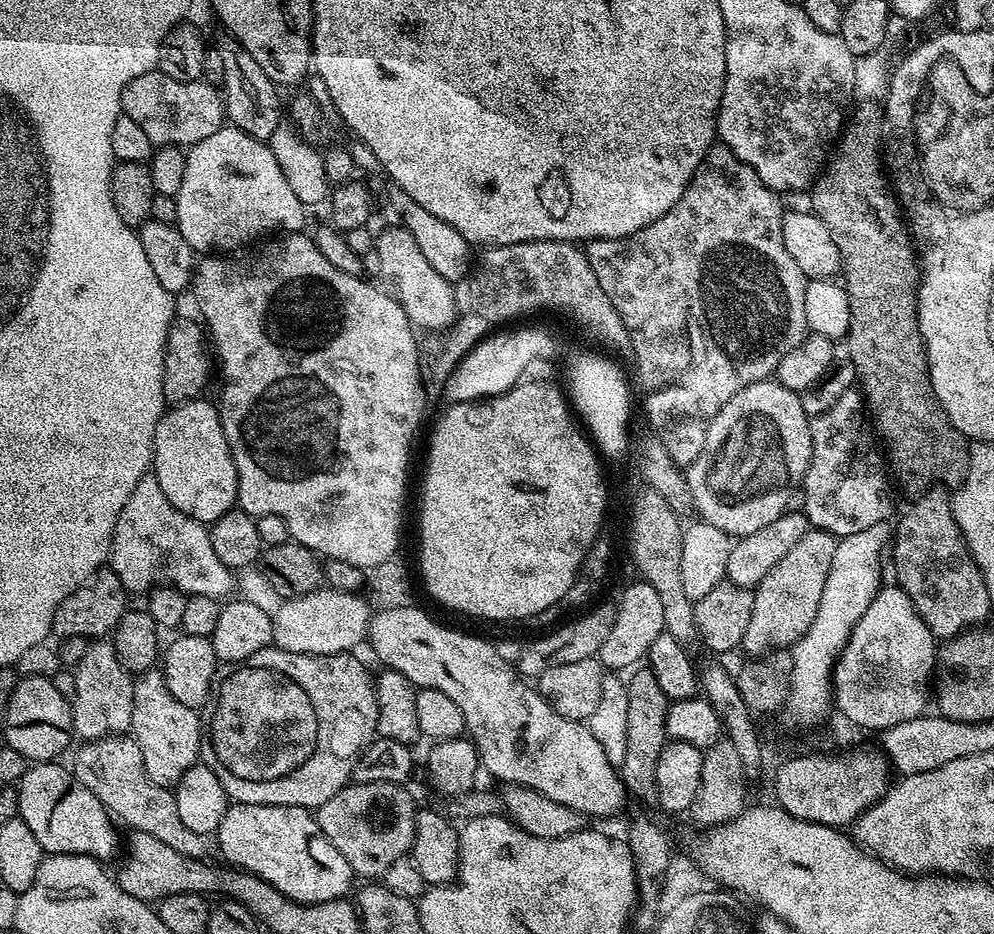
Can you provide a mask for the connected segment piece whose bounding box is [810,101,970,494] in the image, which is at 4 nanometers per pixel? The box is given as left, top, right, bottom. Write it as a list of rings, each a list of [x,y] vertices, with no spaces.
[[[862,101],[851,109],[846,127],[841,131],[830,159],[811,185],[812,211],[822,218],[822,222],[826,222],[826,230],[830,230],[834,246],[838,246],[842,283],[850,298],[846,356],[854,362],[859,391],[870,413],[871,423],[876,423],[874,428],[886,449],[895,483],[900,483],[911,494],[923,494],[933,486],[947,486],[955,490],[968,473],[970,441],[960,433],[958,426],[954,426],[954,422],[950,422],[930,382],[928,355],[916,313],[916,294],[920,283],[918,252],[906,227],[900,202],[886,175],[881,152],[883,131],[884,110],[881,101]]]

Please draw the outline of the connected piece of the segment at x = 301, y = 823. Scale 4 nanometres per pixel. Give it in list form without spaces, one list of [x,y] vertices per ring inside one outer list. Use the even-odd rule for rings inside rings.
[[[233,803],[214,833],[215,840],[231,867],[253,872],[299,904],[339,900],[353,891],[354,873],[350,862],[334,850],[334,842],[322,834],[315,815],[307,808]]]

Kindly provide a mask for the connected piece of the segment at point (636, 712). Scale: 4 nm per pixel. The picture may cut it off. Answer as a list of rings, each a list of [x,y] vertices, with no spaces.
[[[649,668],[637,669],[627,681],[629,709],[626,713],[626,755],[618,766],[625,791],[650,806],[657,800],[658,758],[666,743],[665,714],[670,701],[662,693],[658,680]]]

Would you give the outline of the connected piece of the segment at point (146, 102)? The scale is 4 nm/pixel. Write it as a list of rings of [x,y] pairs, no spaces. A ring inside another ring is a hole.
[[[159,70],[142,74],[127,84],[120,106],[123,115],[142,126],[154,146],[191,146],[202,142],[202,138],[210,138],[226,124],[225,102],[217,85],[207,84],[203,78],[178,82],[178,78],[170,78]]]

